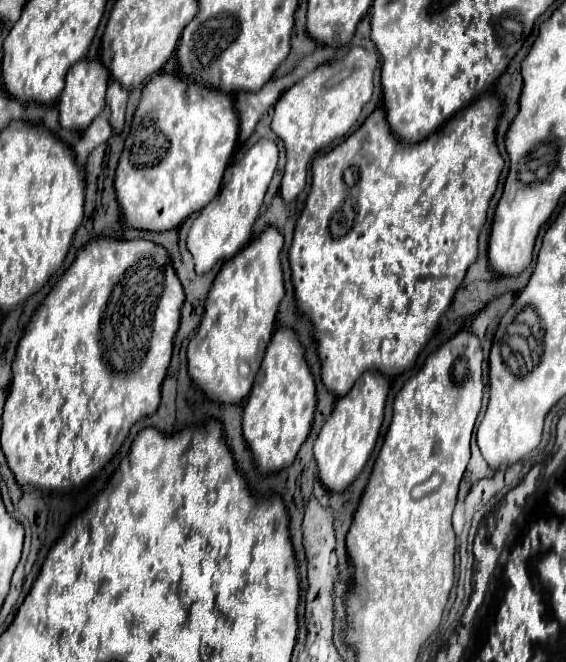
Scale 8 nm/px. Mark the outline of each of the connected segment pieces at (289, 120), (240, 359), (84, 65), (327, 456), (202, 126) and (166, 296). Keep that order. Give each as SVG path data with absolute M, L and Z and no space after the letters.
M353 47L341 61L319 65L305 79L287 89L275 105L271 129L283 139L287 149L287 165L281 181L279 195L285 203L291 203L307 183L307 167L311 159L333 145L333 141L345 137L361 115L361 109L373 93L373 71L379 57L365 47Z
M267 227L221 267L207 295L201 325L187 349L187 361L191 381L217 403L239 405L251 391L253 377L275 329L279 301L283 299L281 247L283 235L275 227Z
M97 59L77 61L67 71L67 83L65 83L57 104L61 127L71 129L71 131L87 129L89 123L103 111L103 97L105 97L107 83L109 83L109 71Z
M369 371L361 375L361 381L357 381L357 385L345 397L337 399L335 409L331 417L325 421L313 447L319 479L329 491L333 493L345 491L363 471L379 437L387 393L389 383L385 381L385 377L377 371Z
M161 73L153 77L145 85L115 175L121 227L143 231L177 229L191 213L203 209L217 195L235 143L237 113L229 95L213 93L213 89L205 89L205 85L193 85L193 81L183 79L179 73Z
M99 237L91 243L87 243L77 259L71 263L71 267L65 271L65 275L57 281L57 285L49 291L45 301L39 305L35 315L31 317L31 323L27 325L17 355L13 361L13 381L9 387L9 395L3 409L3 431L1 431L1 447L7 457L9 469L15 475L19 485L33 485L35 489L43 491L59 491L59 489L73 489L87 481L91 481L99 471L111 461L111 457L121 449L125 437L129 435L129 429L143 417L153 415L159 407L161 399L161 383L167 373L171 353L173 353L173 337L179 329L181 319L181 305L183 305L183 287L181 281L175 275L175 269L171 265L171 259L165 251L165 247L159 247L155 251L155 245L151 241L143 239L107 239Z

